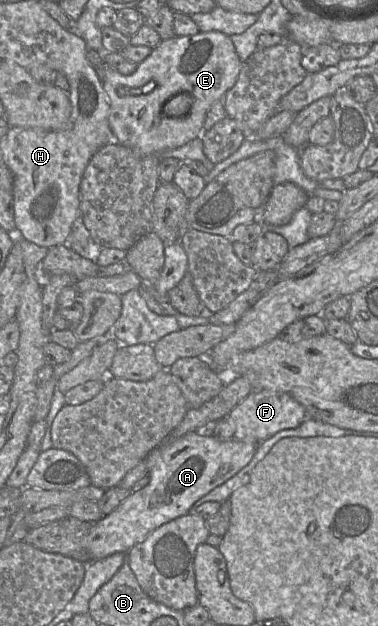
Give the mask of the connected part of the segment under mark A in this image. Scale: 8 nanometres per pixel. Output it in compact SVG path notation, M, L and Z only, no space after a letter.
M193 431L182 437L163 442L145 459L149 475L147 486L130 491L113 512L92 524L87 536L87 549L91 554L91 560L102 559L118 552L127 553L161 525L194 512L194 508L201 503L204 496L231 479L250 463L257 445L255 442L240 441L235 438L222 440L208 431Z

